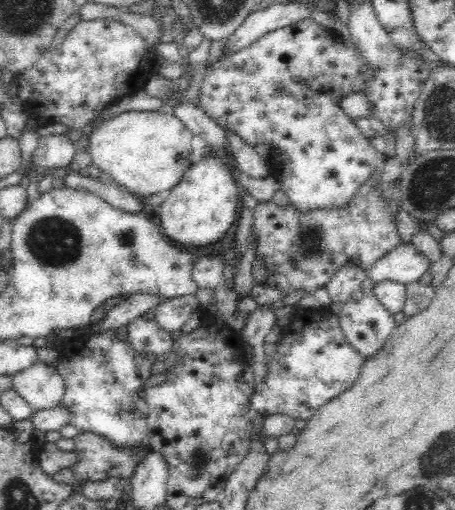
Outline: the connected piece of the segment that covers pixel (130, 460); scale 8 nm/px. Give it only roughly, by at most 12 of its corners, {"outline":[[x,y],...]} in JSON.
{"outline":[[93,432],[73,438],[76,483],[130,478],[144,456]]}

